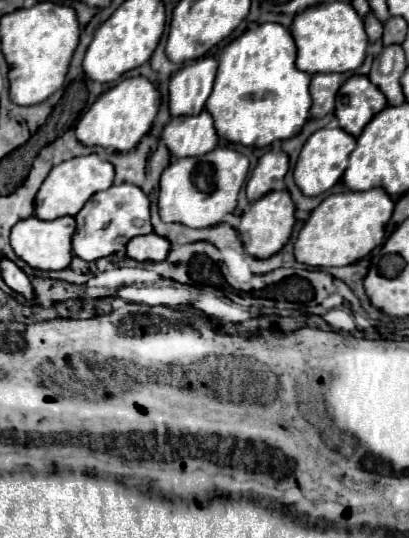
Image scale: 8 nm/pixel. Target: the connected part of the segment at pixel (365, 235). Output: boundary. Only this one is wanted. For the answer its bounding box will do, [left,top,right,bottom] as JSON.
[295,188,393,266]

